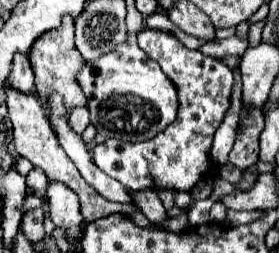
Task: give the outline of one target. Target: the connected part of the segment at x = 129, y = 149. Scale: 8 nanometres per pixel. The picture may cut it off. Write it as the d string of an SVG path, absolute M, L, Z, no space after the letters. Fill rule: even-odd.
M144 29L138 33L138 45L146 51L146 55L162 67L162 71L172 79L178 89L180 109L178 117L168 129L158 133L154 139L140 143L118 143L116 139L108 139L92 149L94 163L118 179L132 191L140 189L172 189L172 191L190 191L200 179L204 179L210 169L216 165L210 159L210 145L214 131L220 127L226 109L228 97L234 85L232 71L220 61L212 57L204 57L200 51L186 49L180 39L166 31Z

